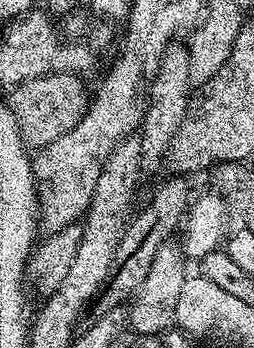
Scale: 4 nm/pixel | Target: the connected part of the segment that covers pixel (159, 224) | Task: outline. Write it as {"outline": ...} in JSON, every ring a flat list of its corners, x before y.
{"outline":[[173,174,168,177,153,192,149,205,141,213,134,215,125,225,125,233,115,250,115,258,111,258,109,267,109,279,105,281,105,287,97,293,91,312,94,317,107,314,111,310,122,307,126,302,132,301,137,295,139,286,147,278,151,270,151,262,155,262,155,250,165,244,175,228,180,229,185,219,185,213,189,211,191,195,189,196,189,184,184,175]]}

